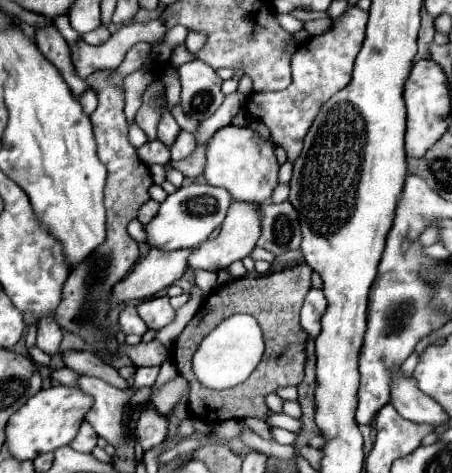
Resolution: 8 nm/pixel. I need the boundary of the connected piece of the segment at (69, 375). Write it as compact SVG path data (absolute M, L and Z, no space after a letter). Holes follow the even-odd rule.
M62 367L62 369L58 369L58 371L52 371L52 379L60 381L60 383L64 383L64 385L74 385L76 377L78 377L78 373L74 373L74 371L66 369L66 367ZM60 371L62 371L64 375L60 375Z

